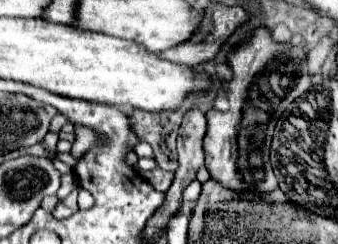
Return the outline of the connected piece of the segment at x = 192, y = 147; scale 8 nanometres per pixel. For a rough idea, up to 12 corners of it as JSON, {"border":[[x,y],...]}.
{"border":[[191,108],[177,138],[179,168],[157,214],[169,218],[181,206],[181,190],[203,166],[205,114]]}

